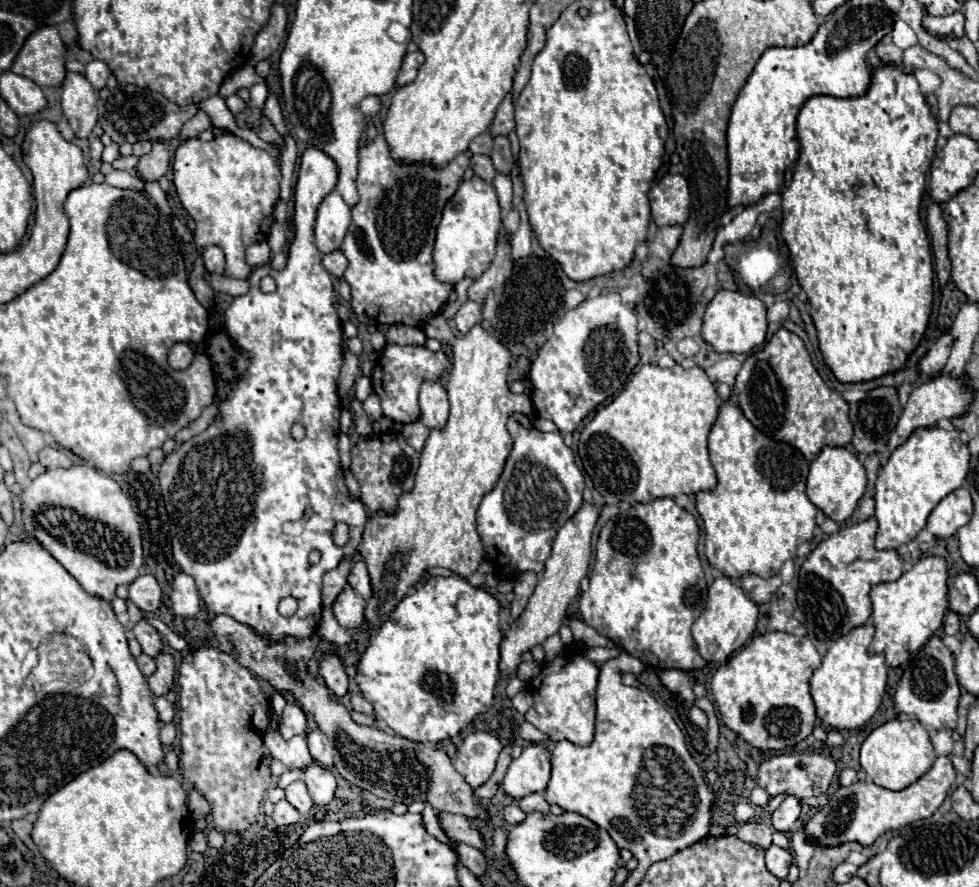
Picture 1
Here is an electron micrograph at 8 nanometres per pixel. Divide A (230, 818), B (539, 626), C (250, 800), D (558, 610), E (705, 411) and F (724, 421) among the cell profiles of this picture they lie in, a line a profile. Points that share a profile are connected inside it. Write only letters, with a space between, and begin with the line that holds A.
A C
B D
E
F

